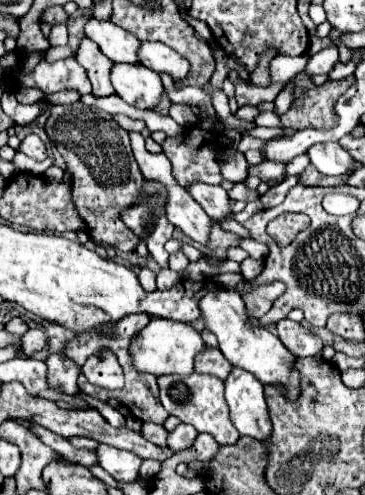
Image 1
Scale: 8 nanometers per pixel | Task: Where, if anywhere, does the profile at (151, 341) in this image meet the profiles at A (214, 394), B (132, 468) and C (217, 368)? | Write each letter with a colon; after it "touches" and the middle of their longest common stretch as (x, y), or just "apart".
A: touches (175, 373)
B: apart
C: touches (195, 355)

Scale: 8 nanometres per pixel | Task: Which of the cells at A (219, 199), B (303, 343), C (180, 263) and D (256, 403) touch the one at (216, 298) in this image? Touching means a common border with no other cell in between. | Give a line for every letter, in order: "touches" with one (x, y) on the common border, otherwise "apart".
A: apart
B: touches (284, 346)
C: apart
D: touches (250, 373)

